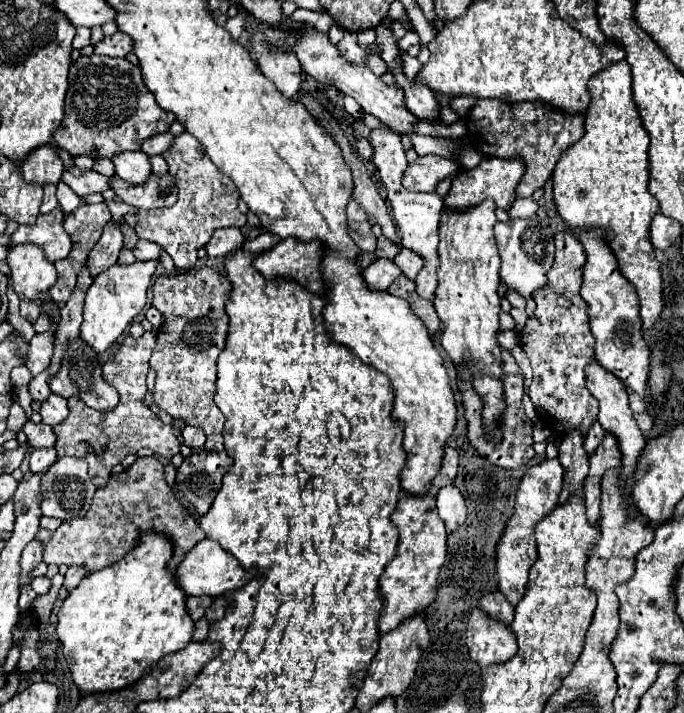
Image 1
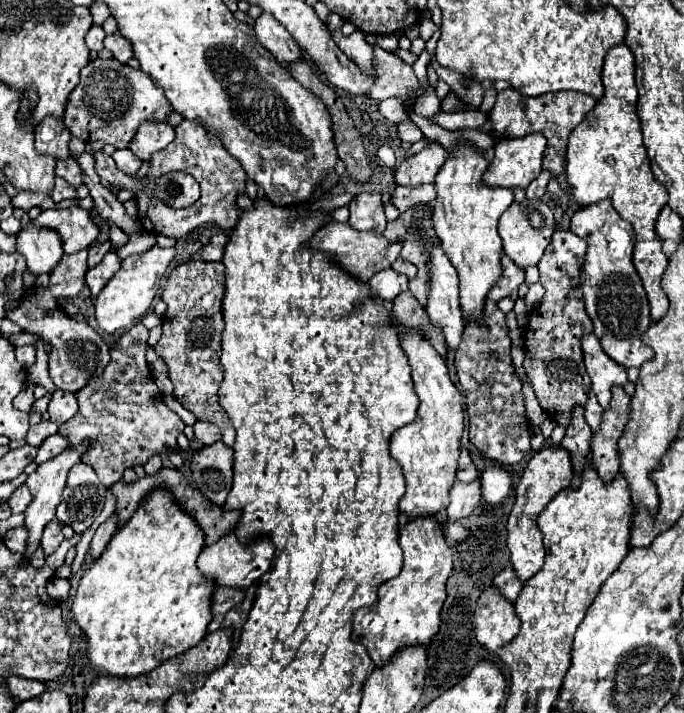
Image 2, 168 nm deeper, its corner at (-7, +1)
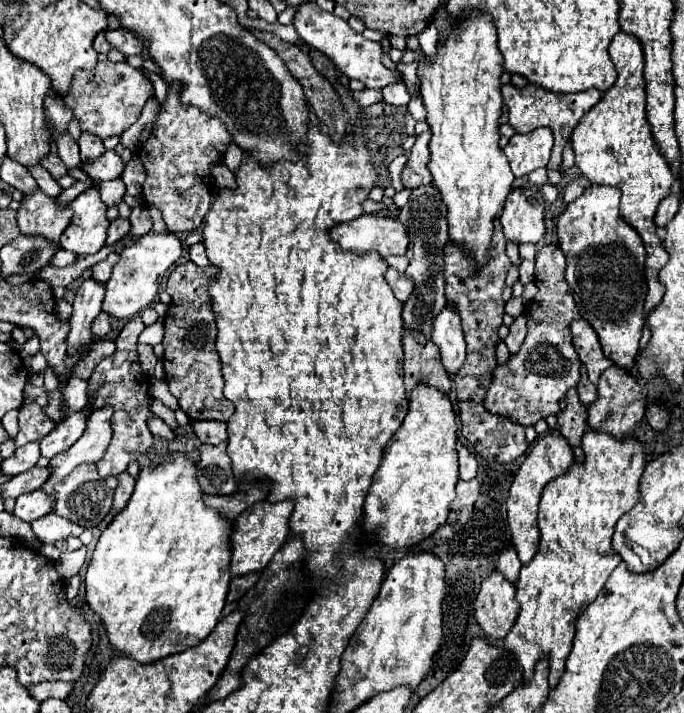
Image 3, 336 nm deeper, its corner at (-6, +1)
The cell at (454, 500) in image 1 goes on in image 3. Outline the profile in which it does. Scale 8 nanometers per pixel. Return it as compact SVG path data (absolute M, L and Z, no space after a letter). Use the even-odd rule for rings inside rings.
M477 479L471 481L459 481L457 483L457 497L451 503L451 509L461 509L461 507L469 507L475 503L475 499L479 497L479 483Z

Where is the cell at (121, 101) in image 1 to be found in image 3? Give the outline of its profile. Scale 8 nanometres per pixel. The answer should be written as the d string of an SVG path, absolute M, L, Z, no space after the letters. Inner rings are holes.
M101 61L93 71L75 73L75 81L65 103L81 121L81 129L105 139L111 135L121 135L125 129L129 129L137 121L149 97L153 97L153 85L143 75L143 71L133 69L127 61Z

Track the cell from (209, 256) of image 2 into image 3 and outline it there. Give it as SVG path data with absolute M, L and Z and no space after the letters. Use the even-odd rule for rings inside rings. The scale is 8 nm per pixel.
M203 243L191 245L191 247L189 247L189 257L191 257L191 261L193 261L195 265L199 265L199 267L207 267L207 265L209 265L209 259L207 259L207 255L205 255L205 245L203 245Z

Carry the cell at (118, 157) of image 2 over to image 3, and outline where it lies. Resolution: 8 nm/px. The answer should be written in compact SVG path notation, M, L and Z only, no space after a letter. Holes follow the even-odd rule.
M105 151L103 157L91 161L91 163L81 163L81 171L85 171L93 181L109 181L117 179L123 173L123 161L115 151Z

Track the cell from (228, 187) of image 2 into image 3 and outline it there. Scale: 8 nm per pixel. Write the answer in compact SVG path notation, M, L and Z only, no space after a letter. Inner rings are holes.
M181 81L169 85L167 97L159 105L151 135L137 151L147 175L143 183L143 199L163 213L163 221L171 233L195 231L205 221L211 205L211 165L223 159L227 145L231 143L231 135L217 117L181 103L181 91Z

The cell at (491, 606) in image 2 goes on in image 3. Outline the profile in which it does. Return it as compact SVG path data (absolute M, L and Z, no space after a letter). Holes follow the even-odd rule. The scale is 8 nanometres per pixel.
M499 571L487 575L475 599L475 619L485 635L493 641L503 639L515 623L517 613L519 603L515 599L515 585L511 585L511 581L507 581Z

